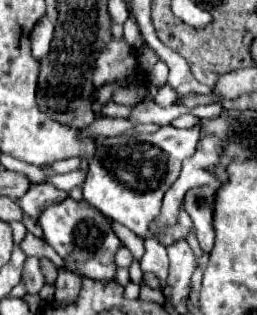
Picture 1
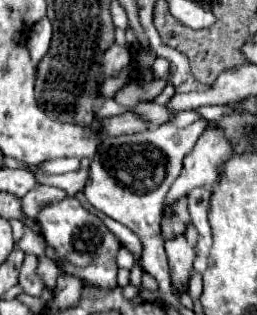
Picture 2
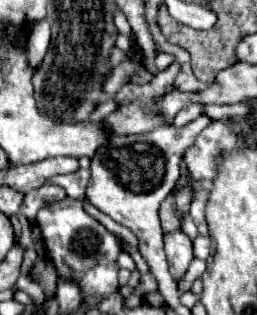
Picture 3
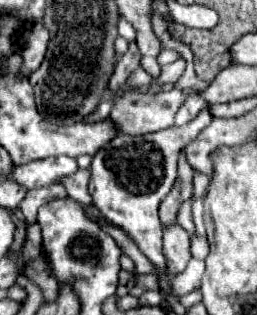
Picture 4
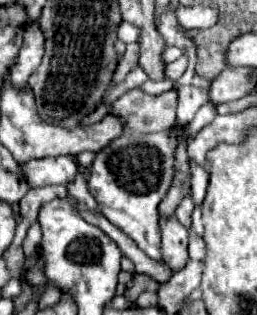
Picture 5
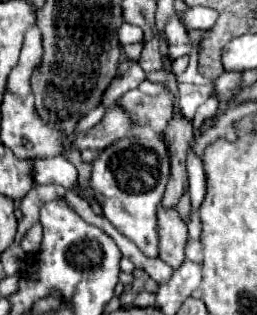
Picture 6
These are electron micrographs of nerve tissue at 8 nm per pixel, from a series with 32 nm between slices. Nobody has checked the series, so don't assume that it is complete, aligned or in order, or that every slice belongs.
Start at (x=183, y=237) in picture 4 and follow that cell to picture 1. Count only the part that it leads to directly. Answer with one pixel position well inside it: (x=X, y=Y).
(x=183, y=263)

